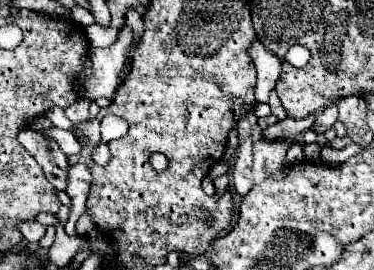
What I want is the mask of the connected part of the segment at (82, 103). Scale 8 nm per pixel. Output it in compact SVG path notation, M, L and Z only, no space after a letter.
M81 97L77 103L73 103L73 107L65 109L65 115L71 123L83 123L85 119L89 119L89 99Z

